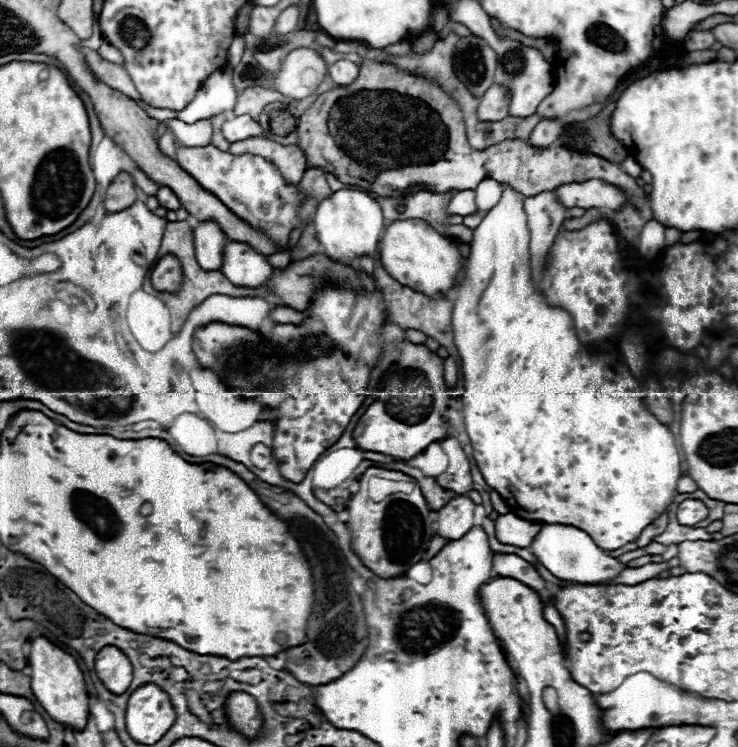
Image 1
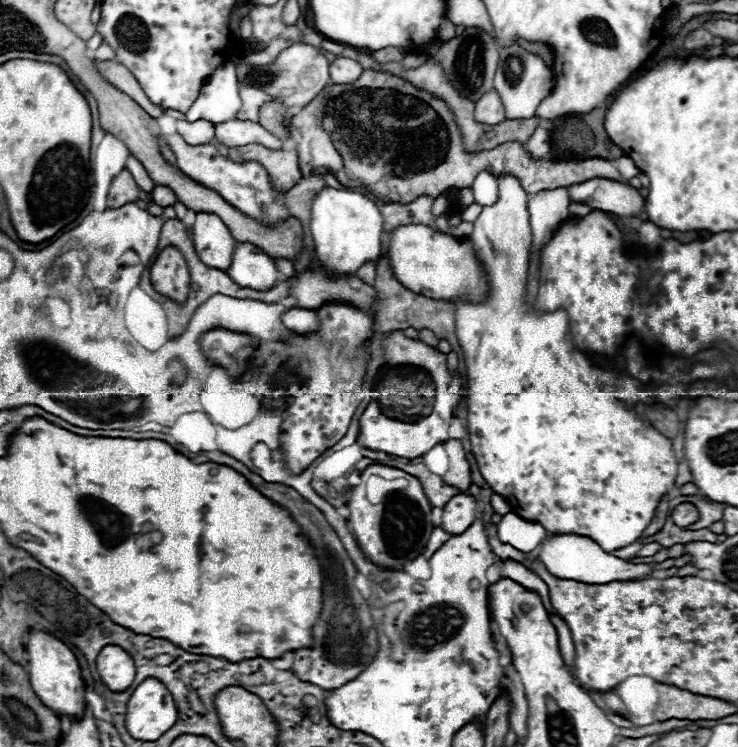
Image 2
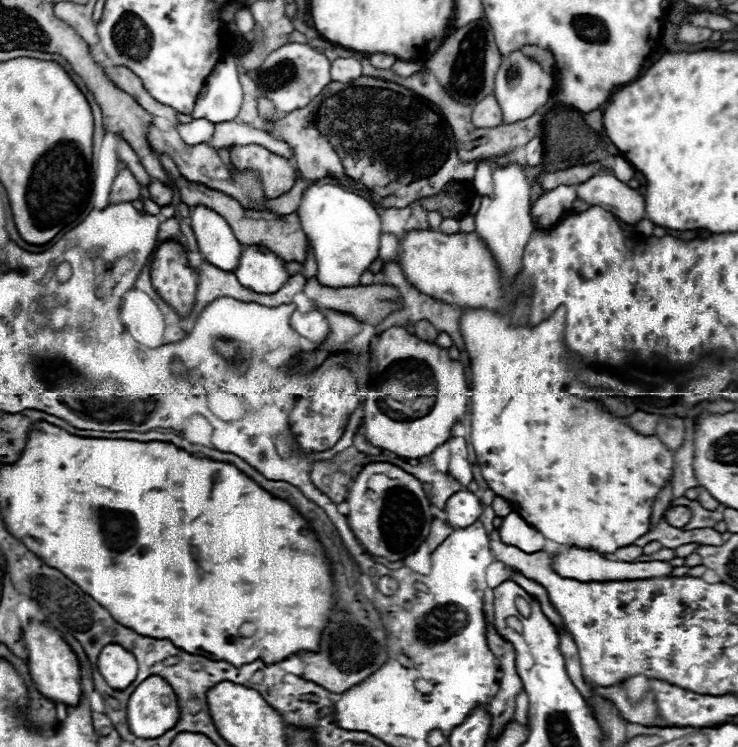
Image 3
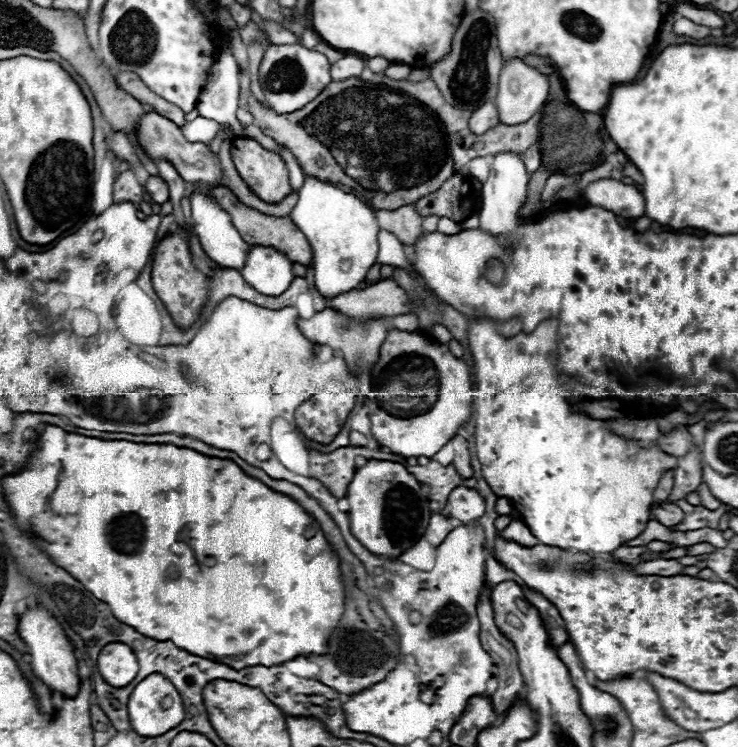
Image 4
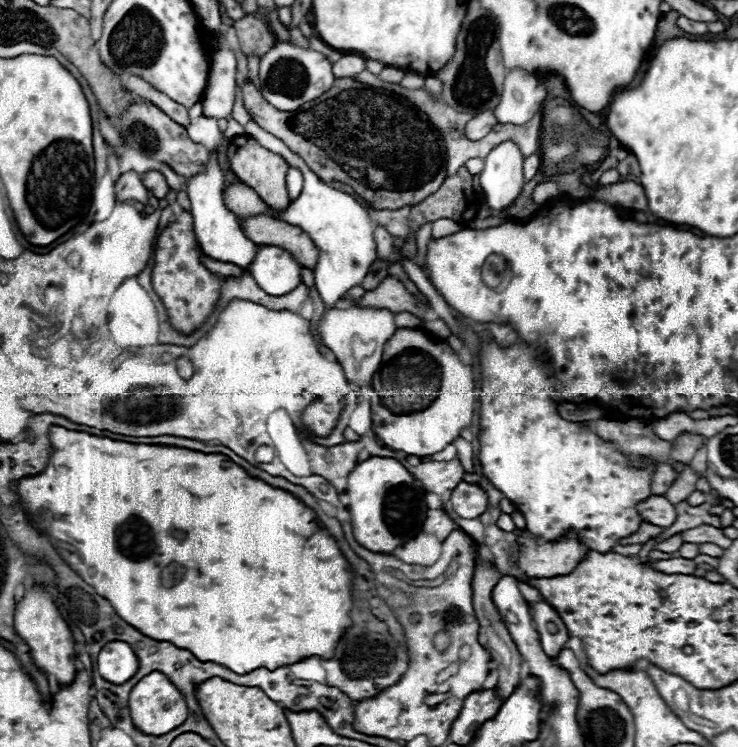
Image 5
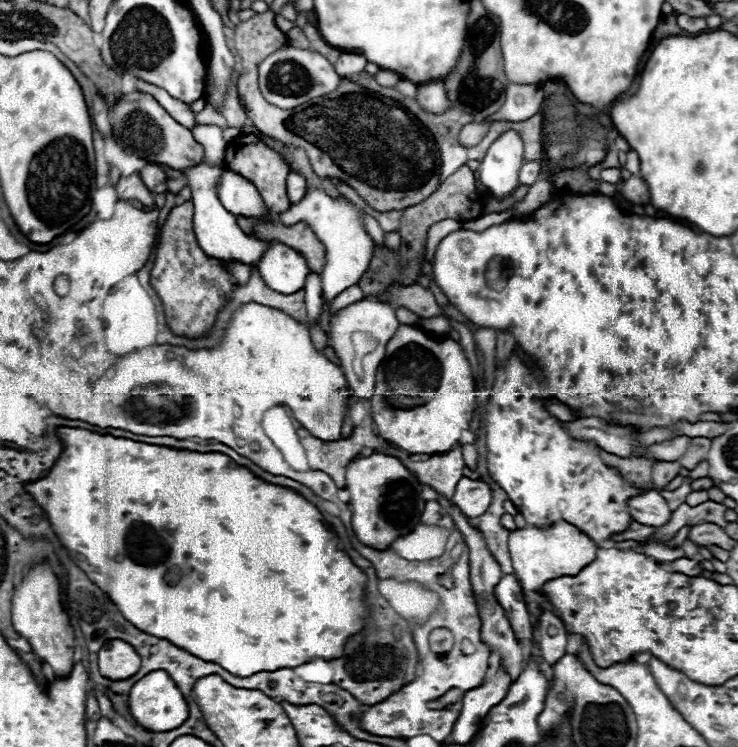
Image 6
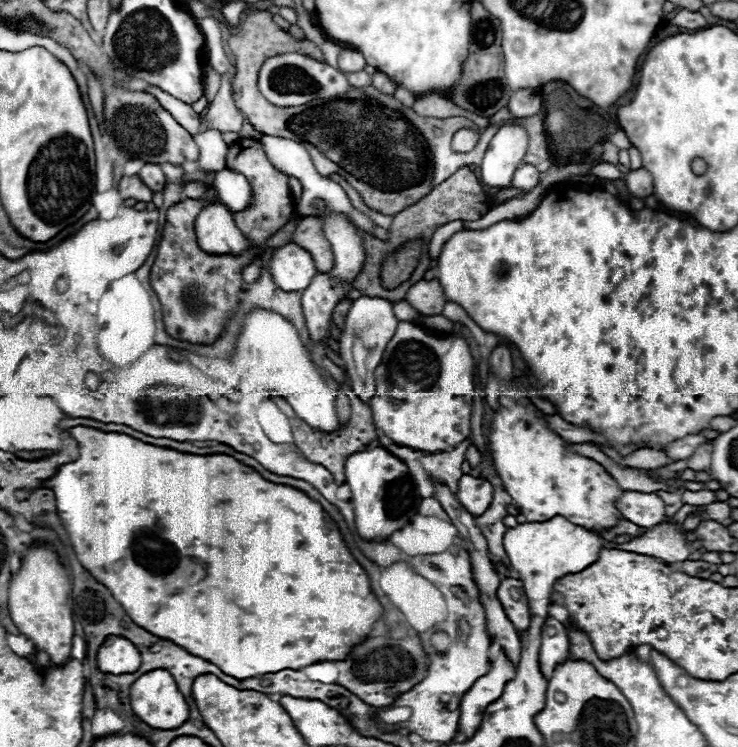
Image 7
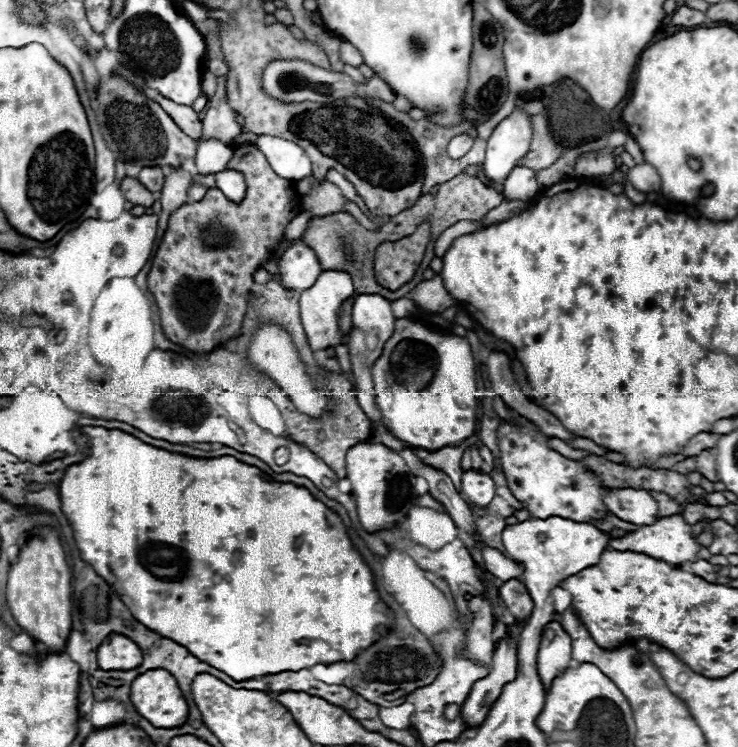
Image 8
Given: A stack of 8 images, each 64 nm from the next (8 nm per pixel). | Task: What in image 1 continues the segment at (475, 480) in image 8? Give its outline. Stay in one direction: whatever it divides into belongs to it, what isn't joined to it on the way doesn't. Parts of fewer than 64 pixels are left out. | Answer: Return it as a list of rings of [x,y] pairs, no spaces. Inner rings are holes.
[[[454,498],[442,510],[438,510],[438,528],[436,532],[442,538],[458,540],[474,526],[474,502],[468,498]]]

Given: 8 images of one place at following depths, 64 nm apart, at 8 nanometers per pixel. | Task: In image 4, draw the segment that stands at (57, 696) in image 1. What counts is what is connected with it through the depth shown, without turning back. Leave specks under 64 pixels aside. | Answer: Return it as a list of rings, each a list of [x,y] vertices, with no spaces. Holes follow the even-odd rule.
[[[36,606],[34,610],[26,610],[24,616],[18,622],[18,634],[24,640],[24,644],[28,646],[28,654],[32,656],[30,666],[32,672],[52,690],[52,692],[60,692],[62,696],[74,698],[80,690],[80,676],[78,676],[78,660],[74,656],[74,648],[68,642],[64,630],[60,628],[60,624],[50,616],[48,610],[44,610],[42,606]]]

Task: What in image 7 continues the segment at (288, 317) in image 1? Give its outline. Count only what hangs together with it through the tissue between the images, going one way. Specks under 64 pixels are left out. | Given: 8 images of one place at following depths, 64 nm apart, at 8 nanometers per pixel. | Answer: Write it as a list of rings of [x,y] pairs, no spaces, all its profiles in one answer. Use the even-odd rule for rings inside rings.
[[[360,296],[358,300],[352,302],[352,306],[350,306],[346,318],[344,318],[344,326],[342,326],[340,336],[338,336],[340,358],[344,360],[344,370],[346,370],[346,376],[348,376],[350,390],[358,398],[362,398],[364,402],[368,402],[376,394],[374,368],[380,364],[384,348],[390,342],[390,338],[394,336],[396,326],[398,326],[398,318],[394,316],[392,302],[384,300],[384,298]]]

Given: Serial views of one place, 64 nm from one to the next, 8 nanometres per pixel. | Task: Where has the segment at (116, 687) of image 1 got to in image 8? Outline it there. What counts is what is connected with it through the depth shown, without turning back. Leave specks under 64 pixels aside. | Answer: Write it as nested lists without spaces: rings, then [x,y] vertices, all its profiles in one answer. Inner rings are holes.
[[[110,634],[98,648],[98,666],[102,670],[134,670],[142,664],[142,650],[122,638],[122,634]]]

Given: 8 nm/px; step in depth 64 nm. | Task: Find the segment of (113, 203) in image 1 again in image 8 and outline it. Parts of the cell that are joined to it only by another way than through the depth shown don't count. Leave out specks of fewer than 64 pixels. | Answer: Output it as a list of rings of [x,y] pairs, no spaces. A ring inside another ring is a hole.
[[[124,178],[122,182],[120,182],[120,190],[122,190],[122,194],[124,194],[124,198],[126,200],[130,200],[132,204],[140,204],[140,206],[152,206],[154,204],[154,200],[156,200],[156,196],[150,192],[150,190],[146,190],[136,178]]]

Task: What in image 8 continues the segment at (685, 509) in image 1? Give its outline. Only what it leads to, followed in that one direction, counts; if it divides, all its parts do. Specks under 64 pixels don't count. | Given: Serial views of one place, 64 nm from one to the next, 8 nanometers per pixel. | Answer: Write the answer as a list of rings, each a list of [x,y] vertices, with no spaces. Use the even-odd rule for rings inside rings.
[[[614,488],[606,496],[606,506],[620,520],[636,526],[648,526],[658,520],[658,502],[646,490]]]

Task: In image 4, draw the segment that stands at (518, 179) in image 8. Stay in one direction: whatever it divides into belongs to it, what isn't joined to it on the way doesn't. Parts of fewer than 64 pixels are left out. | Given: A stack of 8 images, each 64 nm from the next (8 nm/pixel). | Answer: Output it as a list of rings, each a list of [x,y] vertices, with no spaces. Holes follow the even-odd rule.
[[[532,144],[526,152],[524,152],[524,166],[526,166],[526,170],[532,174],[532,172],[536,172],[538,170],[538,166],[540,166],[540,148],[538,148],[538,144]]]

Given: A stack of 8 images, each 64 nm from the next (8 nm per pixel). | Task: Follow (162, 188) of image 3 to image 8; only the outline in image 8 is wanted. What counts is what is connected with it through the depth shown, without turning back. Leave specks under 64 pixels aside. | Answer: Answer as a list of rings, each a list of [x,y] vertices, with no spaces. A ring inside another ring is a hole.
[[[146,166],[142,168],[142,172],[138,174],[138,180],[150,190],[150,192],[160,192],[164,186],[164,174],[160,170],[160,166]]]

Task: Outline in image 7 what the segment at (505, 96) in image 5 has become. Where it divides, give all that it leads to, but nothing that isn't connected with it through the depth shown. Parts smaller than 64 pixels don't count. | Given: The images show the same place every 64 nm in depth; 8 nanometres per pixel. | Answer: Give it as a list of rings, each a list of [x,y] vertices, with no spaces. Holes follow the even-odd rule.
[[[520,88],[520,90],[514,90],[510,94],[510,100],[508,100],[508,110],[512,114],[512,118],[528,118],[528,116],[534,116],[538,114],[542,108],[542,98],[536,90],[530,90],[530,88]]]

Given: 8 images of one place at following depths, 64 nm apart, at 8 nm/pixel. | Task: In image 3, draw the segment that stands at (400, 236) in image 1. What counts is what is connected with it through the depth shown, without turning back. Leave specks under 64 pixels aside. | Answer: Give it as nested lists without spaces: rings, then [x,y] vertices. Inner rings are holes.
[[[410,230],[398,240],[398,266],[414,288],[442,302],[454,302],[458,308],[504,308],[494,260],[474,232],[442,234],[434,230]]]

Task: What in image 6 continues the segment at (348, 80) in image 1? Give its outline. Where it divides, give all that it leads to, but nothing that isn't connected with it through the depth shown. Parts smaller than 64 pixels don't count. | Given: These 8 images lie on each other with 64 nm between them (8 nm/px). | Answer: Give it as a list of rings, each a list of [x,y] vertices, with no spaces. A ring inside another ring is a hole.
[[[342,54],[338,62],[334,64],[334,70],[338,72],[340,78],[348,78],[354,74],[360,74],[366,66],[366,58],[360,54]]]

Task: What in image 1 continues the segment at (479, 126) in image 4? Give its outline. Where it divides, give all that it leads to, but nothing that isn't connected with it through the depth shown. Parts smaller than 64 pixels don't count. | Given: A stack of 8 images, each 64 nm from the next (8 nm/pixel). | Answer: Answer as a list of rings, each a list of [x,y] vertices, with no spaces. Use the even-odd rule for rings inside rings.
[[[494,84],[480,98],[478,118],[482,122],[500,122],[508,116],[508,108],[510,108],[510,90],[506,86]]]

